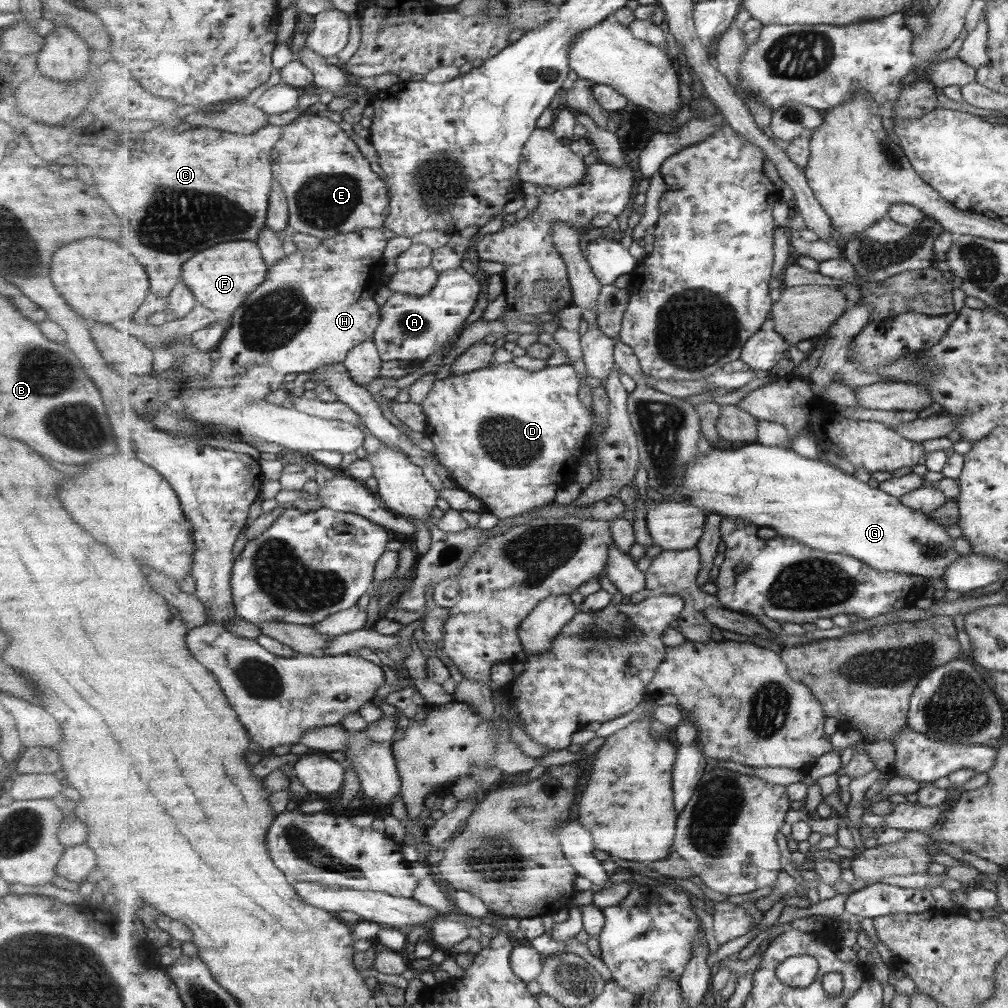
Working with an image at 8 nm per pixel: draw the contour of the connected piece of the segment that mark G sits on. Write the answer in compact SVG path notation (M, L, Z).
M751 442L745 443L742 447L733 450L711 449L708 452L708 455L701 455L688 464L684 478L682 478L682 486L678 488L678 492L676 493L685 494L689 498L688 503L702 508L703 512L706 512L707 515L709 512L717 512L717 514L721 514L723 518L731 517L735 518L735 520L753 522L753 524L759 528L775 528L779 536L793 538L793 540L805 544L805 546L813 548L813 550L853 556L853 558L861 560L863 563L879 570L879 572L903 572L907 575L911 574L923 576L927 579L931 577L933 579L942 580L945 569L961 559L962 556L957 550L955 550L955 546L953 546L953 538L949 536L947 526L943 526L941 522L933 520L931 516L927 516L927 514L923 514L923 512L915 511L914 508L903 504L903 501L899 497L891 496L891 493L883 492L883 489L880 489L879 487L873 488L873 486L869 486L866 482L857 480L852 474L847 474L845 471L829 465L829 463L819 461L819 459L815 460L811 457L801 456L799 453L793 452L786 446L774 447L759 442Z

